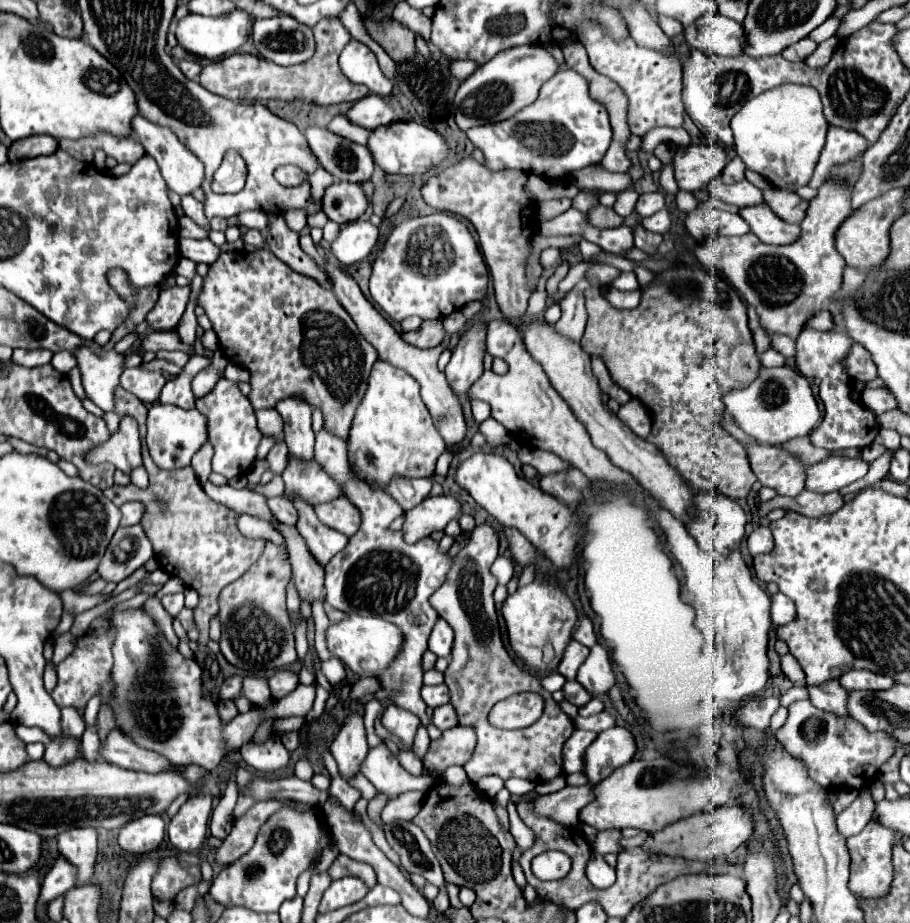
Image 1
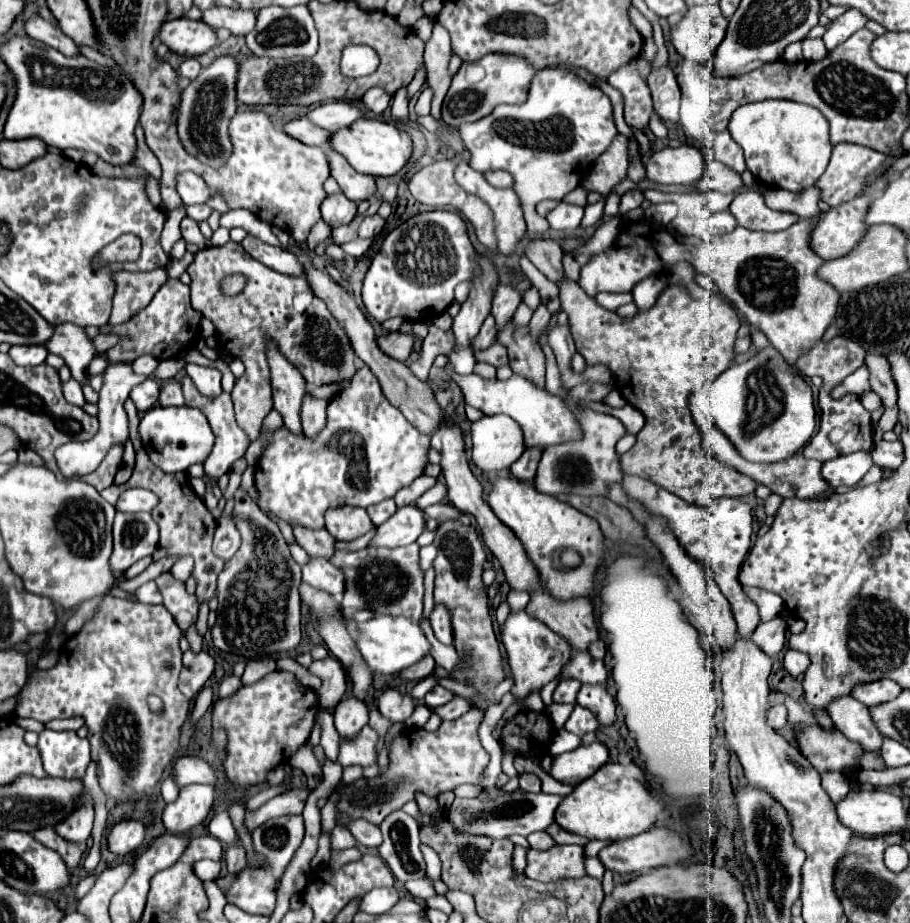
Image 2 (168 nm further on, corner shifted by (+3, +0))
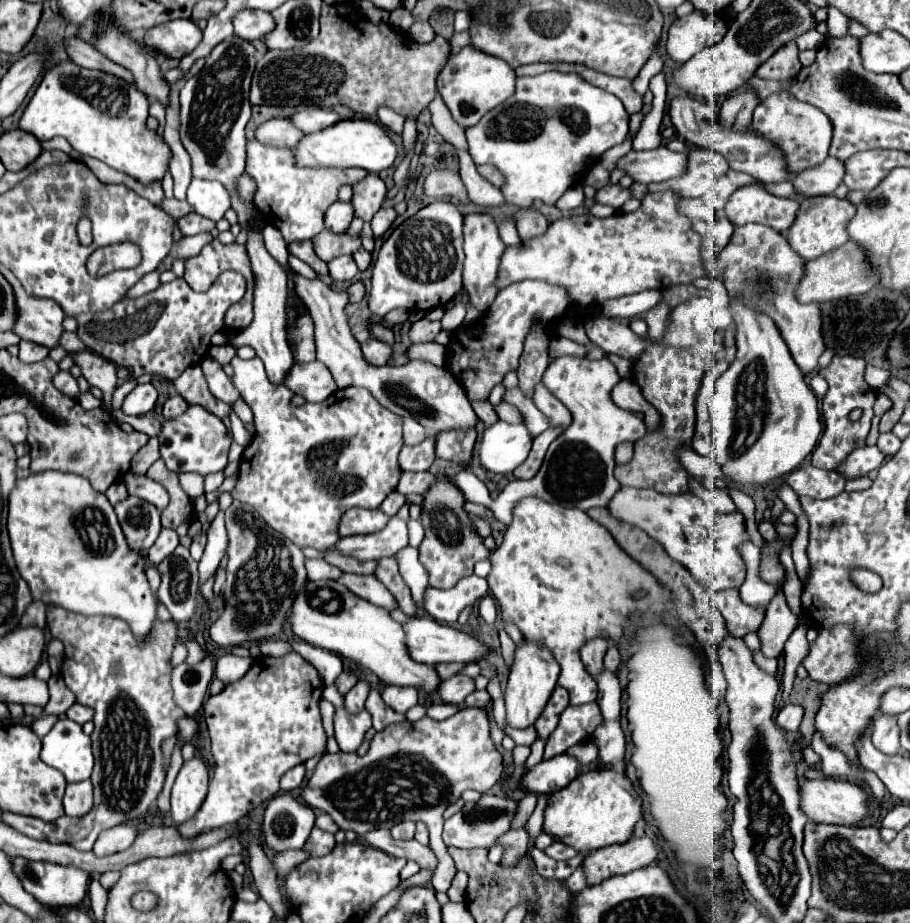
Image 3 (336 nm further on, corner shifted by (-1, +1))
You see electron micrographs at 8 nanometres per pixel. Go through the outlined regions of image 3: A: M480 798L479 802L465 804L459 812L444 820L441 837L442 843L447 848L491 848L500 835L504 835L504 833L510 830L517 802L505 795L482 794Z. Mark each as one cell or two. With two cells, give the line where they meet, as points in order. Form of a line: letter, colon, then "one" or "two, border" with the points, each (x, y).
A: one

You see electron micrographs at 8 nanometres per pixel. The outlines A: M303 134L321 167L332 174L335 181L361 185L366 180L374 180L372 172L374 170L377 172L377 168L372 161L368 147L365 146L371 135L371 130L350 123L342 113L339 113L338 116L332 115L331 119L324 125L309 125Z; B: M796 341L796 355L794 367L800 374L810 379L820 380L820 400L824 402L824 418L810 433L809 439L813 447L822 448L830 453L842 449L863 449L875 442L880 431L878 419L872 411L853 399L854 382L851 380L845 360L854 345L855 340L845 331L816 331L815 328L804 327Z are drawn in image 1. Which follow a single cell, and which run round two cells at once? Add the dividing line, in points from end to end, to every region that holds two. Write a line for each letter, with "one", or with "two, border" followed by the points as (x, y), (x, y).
A: two, border (324, 125), (333, 133), (364, 145)
B: one

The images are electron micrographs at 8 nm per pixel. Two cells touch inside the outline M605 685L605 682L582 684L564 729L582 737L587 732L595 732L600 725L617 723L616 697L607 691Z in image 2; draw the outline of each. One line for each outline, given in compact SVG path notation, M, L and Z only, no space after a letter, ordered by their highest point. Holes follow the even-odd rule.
M605 682L582 684L576 696L576 704L588 708L602 726L616 724L616 697L608 691Z
M576 704L571 715L569 715L569 719L564 724L564 729L582 737L587 732L595 732L599 726L600 724L593 712Z

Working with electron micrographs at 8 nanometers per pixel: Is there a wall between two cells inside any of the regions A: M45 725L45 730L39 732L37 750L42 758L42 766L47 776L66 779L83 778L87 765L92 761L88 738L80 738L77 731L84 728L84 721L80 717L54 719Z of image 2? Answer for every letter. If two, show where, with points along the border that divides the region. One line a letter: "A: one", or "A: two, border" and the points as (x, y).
A: two, border (46, 729), (72, 730), (75, 733)

